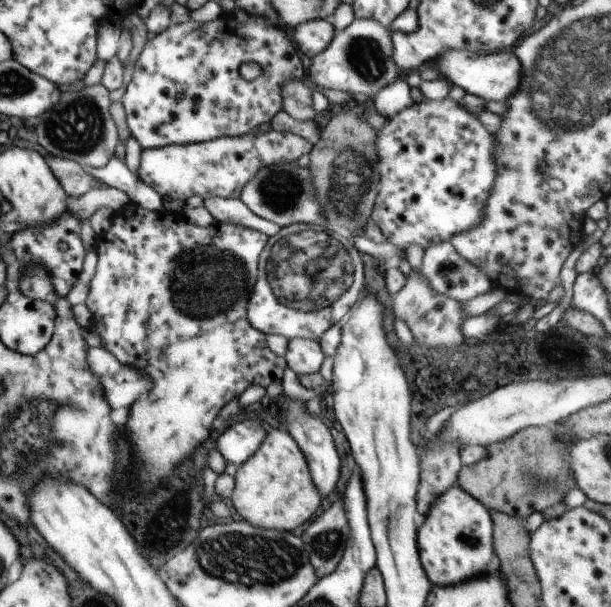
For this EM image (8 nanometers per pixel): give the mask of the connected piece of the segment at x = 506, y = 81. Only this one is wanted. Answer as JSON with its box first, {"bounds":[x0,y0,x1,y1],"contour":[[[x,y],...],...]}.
{"bounds":[435,50,522,103],"contour":[[[446,50],[435,60],[439,74],[453,86],[460,86],[466,93],[480,96],[486,101],[505,103],[518,92],[521,85],[522,66],[512,50],[486,54],[467,50]]]}

